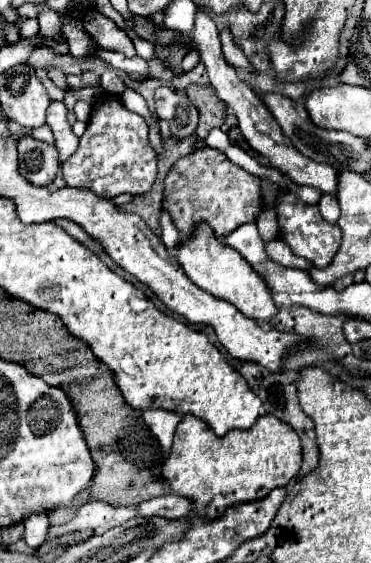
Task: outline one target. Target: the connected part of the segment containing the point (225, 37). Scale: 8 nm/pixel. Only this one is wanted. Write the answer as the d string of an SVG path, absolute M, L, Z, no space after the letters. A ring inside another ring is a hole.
M228 29L222 31L222 53L224 53L226 61L228 61L232 67L242 67L242 69L250 71L250 63L246 61L246 57L242 55L242 51L234 45L234 41L232 41Z

